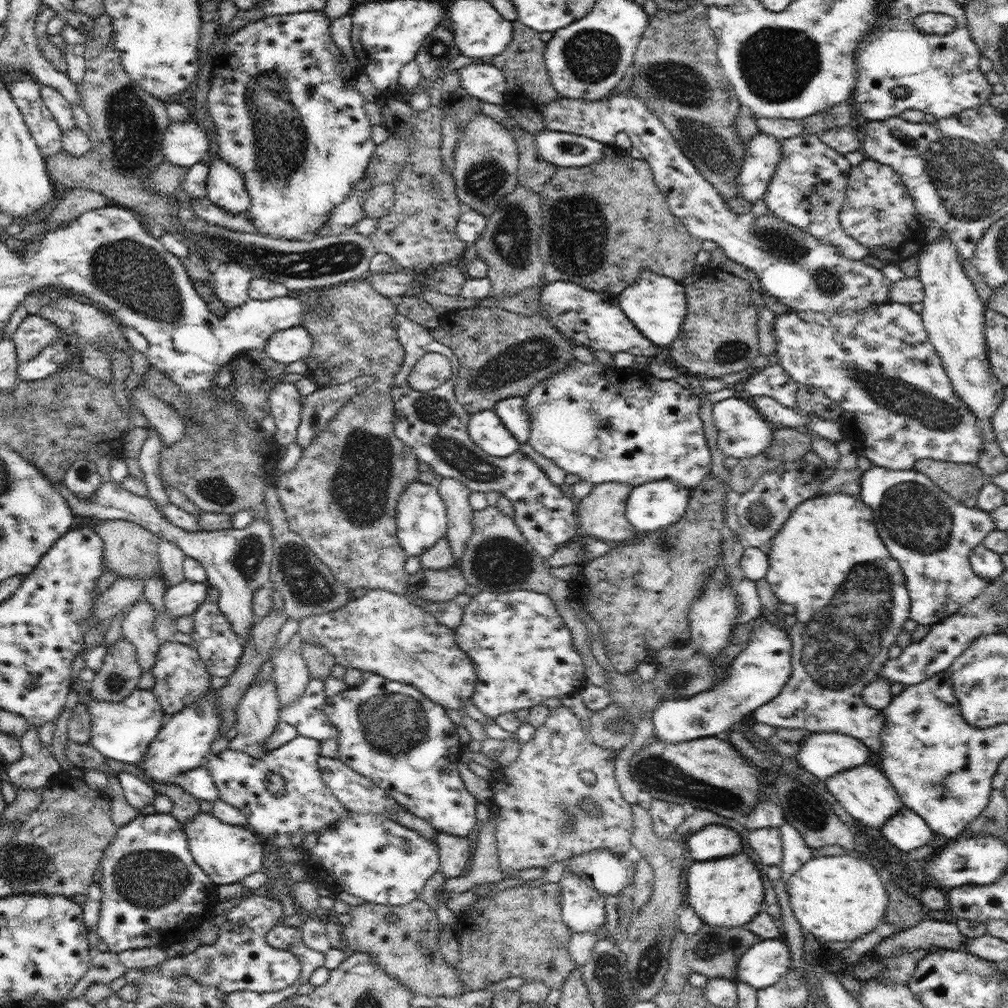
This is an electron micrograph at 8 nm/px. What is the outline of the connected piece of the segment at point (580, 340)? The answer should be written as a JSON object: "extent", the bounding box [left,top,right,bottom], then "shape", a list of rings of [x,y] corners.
{"extent":[540,281,658,360],"shape":[[[544,281],[540,298],[540,309],[550,322],[558,328],[564,337],[574,344],[588,347],[590,350],[629,352],[642,355],[648,360],[656,360],[658,346],[655,346],[634,326],[634,323],[620,309],[616,294],[587,290],[581,285],[566,281]]]}

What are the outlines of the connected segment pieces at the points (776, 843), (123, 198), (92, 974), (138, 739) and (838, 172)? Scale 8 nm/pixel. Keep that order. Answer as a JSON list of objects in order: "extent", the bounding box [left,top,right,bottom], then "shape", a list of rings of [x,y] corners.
[{"extent":[749,827,783,866],"shape":[[[776,827],[758,828],[749,832],[749,844],[763,864],[781,866],[783,847],[781,830]]]},{"extent":[46,40,184,233],"shape":[[[112,40],[101,54],[86,60],[84,78],[77,89],[92,125],[89,132],[91,148],[83,157],[70,157],[60,150],[56,156],[48,158],[46,164],[51,178],[62,187],[96,190],[106,196],[109,203],[133,211],[144,223],[153,221],[167,233],[174,231],[181,224],[178,220],[184,205],[181,197],[160,195],[146,185],[150,174],[165,161],[162,140],[170,125],[166,102],[150,95],[130,78]]]},{"extent":[70,951,126,999],"shape":[[[98,951],[90,959],[90,967],[84,977],[72,988],[70,999],[82,997],[92,985],[110,985],[116,982],[116,978],[124,976],[126,968],[118,959],[118,953],[114,951]]]},{"extent":[86,684,166,764],"shape":[[[90,684],[86,692],[86,706],[92,720],[91,746],[107,759],[119,760],[128,764],[141,764],[142,759],[156,738],[166,715],[160,707],[158,697],[150,689],[134,689],[130,696],[119,702],[101,702],[94,700]]]},{"extent":[764,133,869,260],"shape":[[[802,133],[784,139],[782,156],[764,196],[768,210],[789,224],[801,227],[822,244],[832,244],[845,258],[863,260],[869,249],[849,236],[840,225],[840,208],[848,192],[848,174],[852,165],[816,134]]]}]

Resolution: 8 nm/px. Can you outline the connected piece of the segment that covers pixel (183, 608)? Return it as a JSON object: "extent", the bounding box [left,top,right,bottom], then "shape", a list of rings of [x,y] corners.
{"extent":[164,579,208,622],"shape":[[[184,579],[180,584],[169,586],[165,592],[164,607],[166,615],[174,622],[182,615],[192,615],[206,598],[208,583]]]}

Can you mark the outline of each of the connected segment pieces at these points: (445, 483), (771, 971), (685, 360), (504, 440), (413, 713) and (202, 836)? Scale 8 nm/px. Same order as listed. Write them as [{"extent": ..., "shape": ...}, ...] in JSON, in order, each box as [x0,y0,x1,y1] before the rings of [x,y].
[{"extent":[437,478,473,562],"shape":[[[441,478],[437,482],[438,494],[447,509],[446,538],[450,542],[452,554],[460,562],[464,548],[472,536],[473,513],[468,497],[471,490],[454,478]]]},{"extent":[734,938,791,990],"shape":[[[784,938],[761,939],[738,960],[734,980],[746,982],[755,990],[779,982],[791,968],[790,951]]]},{"extent":[669,273,759,378],"shape":[[[728,273],[706,274],[685,286],[686,319],[680,334],[669,344],[669,358],[680,369],[700,377],[720,378],[747,370],[758,355],[759,309],[752,301],[750,282]]]},{"extent":[468,410,521,456],"shape":[[[481,410],[471,414],[468,434],[476,446],[492,456],[510,456],[521,445],[493,410]]]},{"extent":[326,672,478,837],"shape":[[[362,672],[362,680],[359,686],[349,687],[326,699],[326,717],[339,731],[338,759],[357,774],[375,783],[381,790],[388,792],[403,808],[430,822],[436,830],[466,837],[477,824],[478,799],[469,792],[459,776],[463,745],[457,726],[452,723],[447,710],[435,704],[411,684],[396,682],[372,672]]]},{"extent":[183,812,263,884],"shape":[[[200,812],[183,827],[191,856],[196,864],[208,874],[214,884],[232,884],[242,878],[263,870],[262,838],[243,826],[229,825],[218,820],[212,812]]]}]

